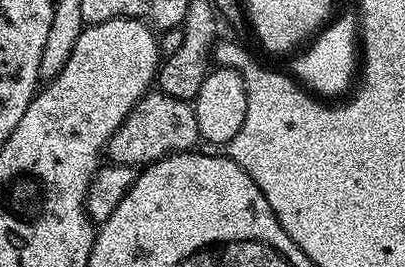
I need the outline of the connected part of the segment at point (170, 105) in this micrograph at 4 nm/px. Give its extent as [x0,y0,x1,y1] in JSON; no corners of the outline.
[105,92,200,168]

